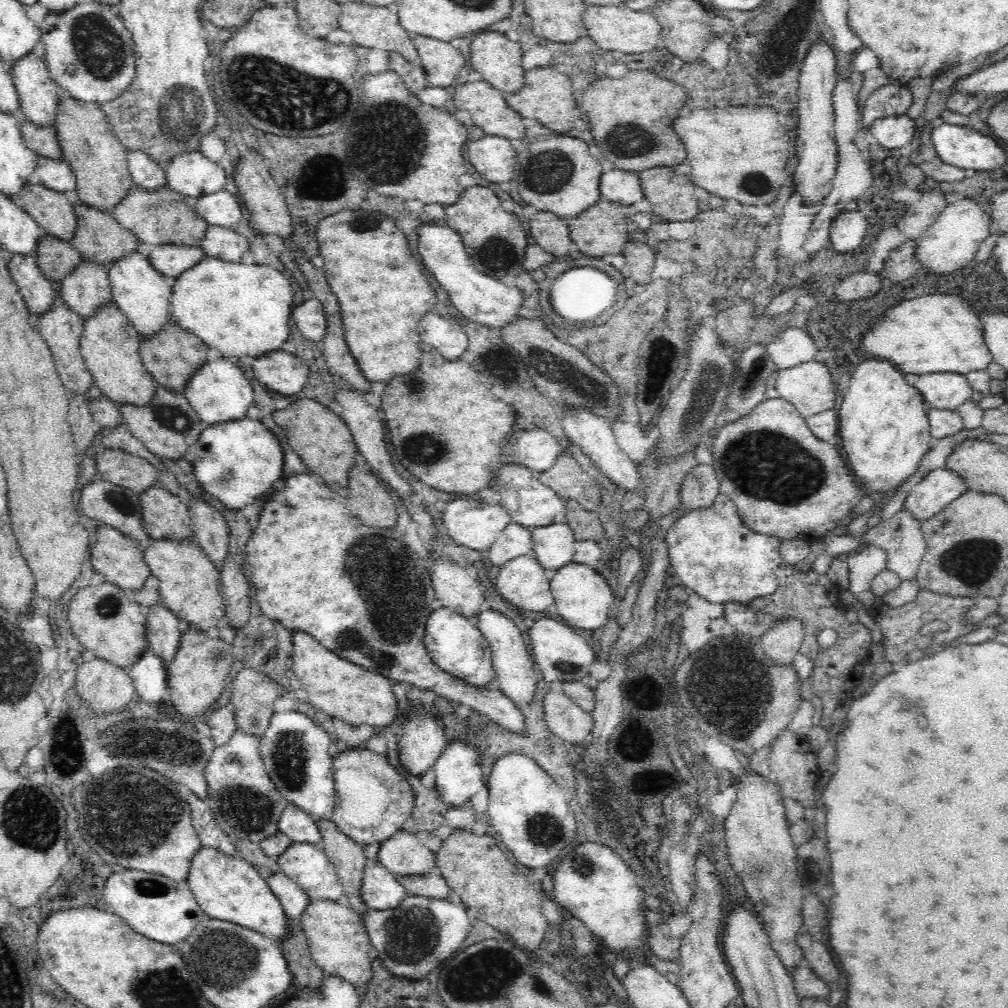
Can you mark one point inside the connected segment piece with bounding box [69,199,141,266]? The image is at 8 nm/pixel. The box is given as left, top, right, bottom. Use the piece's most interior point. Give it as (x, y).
(98, 235)

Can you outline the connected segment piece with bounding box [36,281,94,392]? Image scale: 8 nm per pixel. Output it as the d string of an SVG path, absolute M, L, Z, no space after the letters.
M61 281L52 282L55 288L56 299L53 306L46 312L38 314L36 324L37 332L43 337L50 347L52 359L57 369L58 376L68 391L86 392L94 384L92 373L88 371L84 358L80 353L80 336L82 335L84 318L72 311L62 299Z

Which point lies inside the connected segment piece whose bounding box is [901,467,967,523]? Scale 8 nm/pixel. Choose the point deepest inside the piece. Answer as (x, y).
(938, 488)

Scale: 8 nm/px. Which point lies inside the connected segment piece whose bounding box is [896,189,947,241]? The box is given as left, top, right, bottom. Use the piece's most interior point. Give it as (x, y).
(921, 215)

